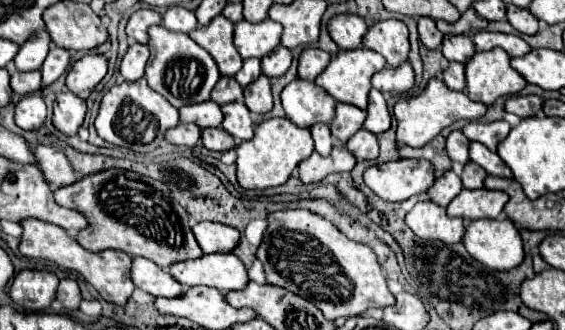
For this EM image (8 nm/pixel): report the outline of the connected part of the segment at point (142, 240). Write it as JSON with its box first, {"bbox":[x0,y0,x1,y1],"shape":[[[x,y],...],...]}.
{"bbox":[54,169,202,267],"shape":[[[104,169],[54,191],[54,201],[86,217],[88,227],[78,231],[76,241],[88,251],[118,249],[128,255],[146,257],[158,267],[202,257],[190,231],[186,211],[180,205],[172,205],[168,185],[152,177],[126,169]]]}

